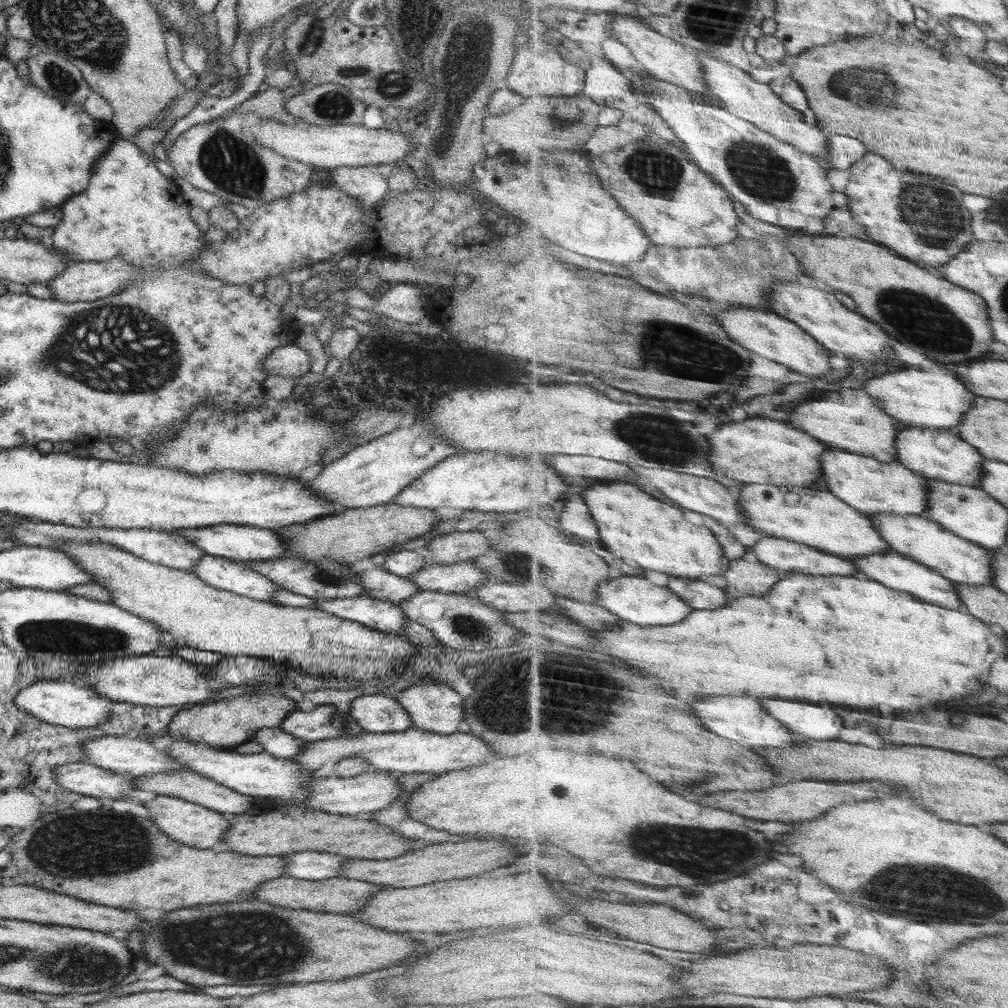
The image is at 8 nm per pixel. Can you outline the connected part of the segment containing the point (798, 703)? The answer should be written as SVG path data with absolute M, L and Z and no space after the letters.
M780 697L763 699L767 711L794 732L807 736L810 741L827 741L840 738L844 718L826 703L812 703L802 699Z

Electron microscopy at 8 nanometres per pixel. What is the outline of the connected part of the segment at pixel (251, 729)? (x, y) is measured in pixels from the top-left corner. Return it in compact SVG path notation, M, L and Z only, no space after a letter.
M252 691L232 700L196 703L174 715L168 725L167 736L188 739L194 744L204 744L214 749L234 750L236 746L252 740L256 731L280 726L286 715L296 708L296 702L289 697L270 691Z

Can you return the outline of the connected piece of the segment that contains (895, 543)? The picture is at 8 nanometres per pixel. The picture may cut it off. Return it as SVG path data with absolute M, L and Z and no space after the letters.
M878 513L871 515L880 534L891 544L894 552L906 555L938 570L940 574L958 583L973 585L995 584L995 551L971 539L962 538L955 531L948 530L936 520L922 515Z

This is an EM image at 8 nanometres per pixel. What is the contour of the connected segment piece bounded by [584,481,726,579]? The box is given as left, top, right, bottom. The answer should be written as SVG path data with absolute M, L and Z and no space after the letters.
M613 482L592 486L584 498L592 508L591 514L598 520L601 539L616 557L644 569L687 579L726 572L722 568L724 547L710 528L690 524L682 508L662 502L634 484Z

